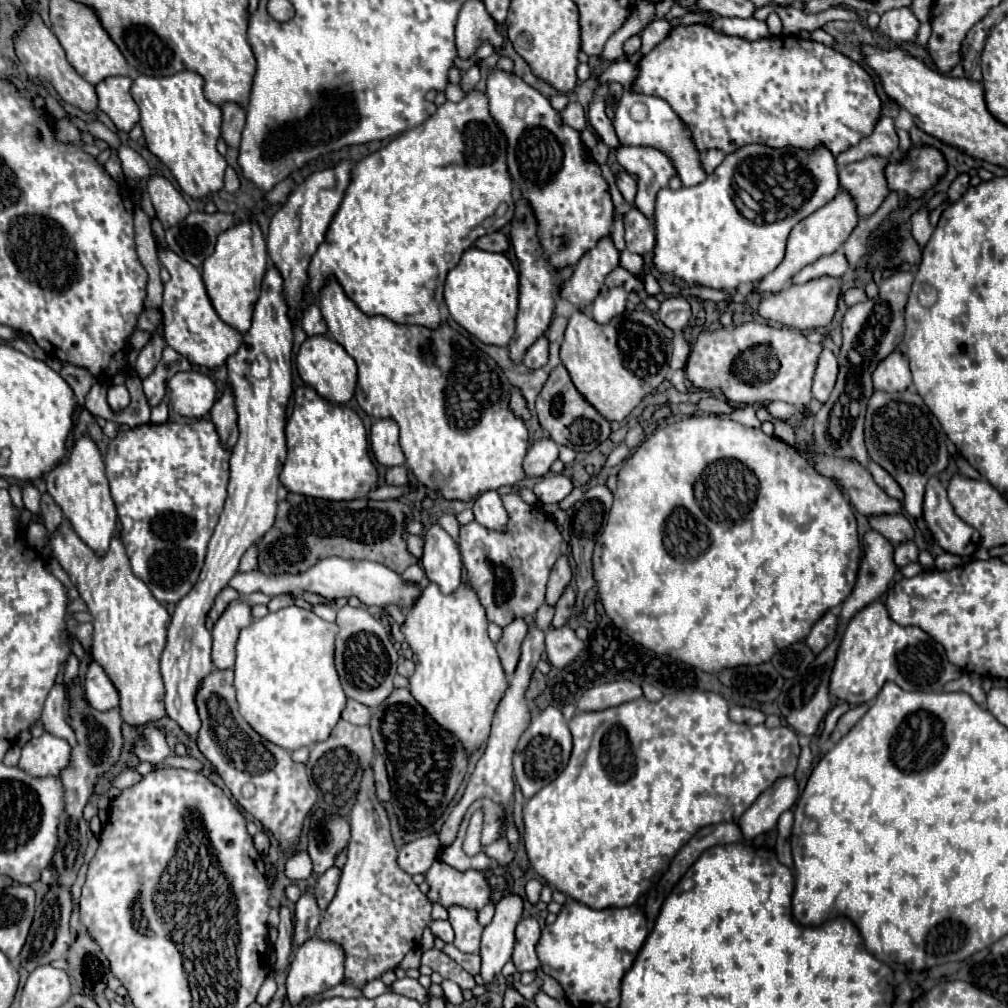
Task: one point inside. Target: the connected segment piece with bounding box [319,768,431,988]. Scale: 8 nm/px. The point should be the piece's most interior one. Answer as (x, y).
(378, 914)

